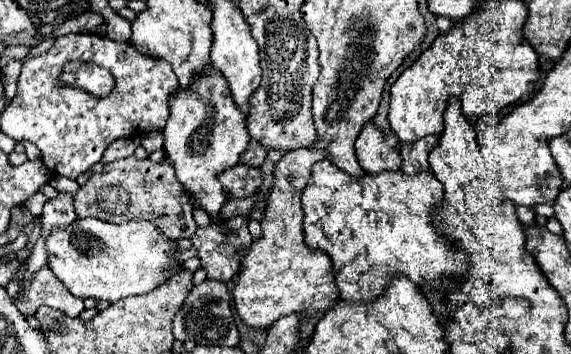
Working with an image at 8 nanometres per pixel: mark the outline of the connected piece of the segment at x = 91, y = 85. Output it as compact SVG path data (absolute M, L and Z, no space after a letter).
M81 60L67 62L63 68L63 74L59 76L59 82L69 84L73 88L81 88L97 98L109 96L109 92L113 92L113 84L115 84L109 70L105 70L97 64L81 62Z

